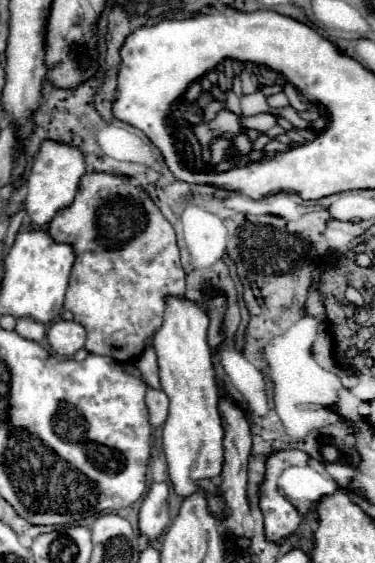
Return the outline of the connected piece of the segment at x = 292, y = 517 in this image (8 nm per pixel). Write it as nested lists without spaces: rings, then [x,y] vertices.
[[[268,457],[260,509],[264,513],[266,537],[270,541],[288,537],[298,527],[298,511],[292,503],[288,503],[288,499],[284,499],[282,493],[276,493],[276,473],[280,473],[280,461],[272,461],[272,457]]]

